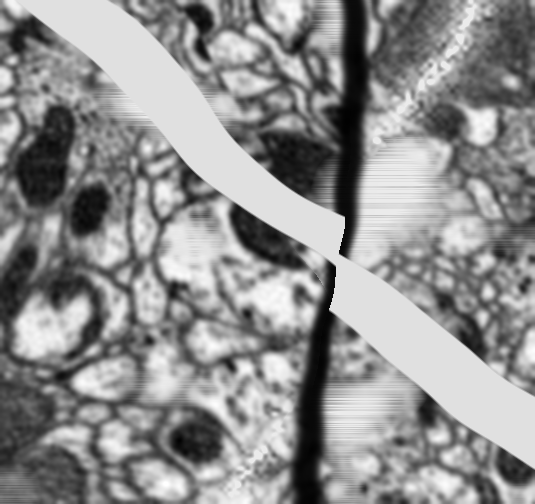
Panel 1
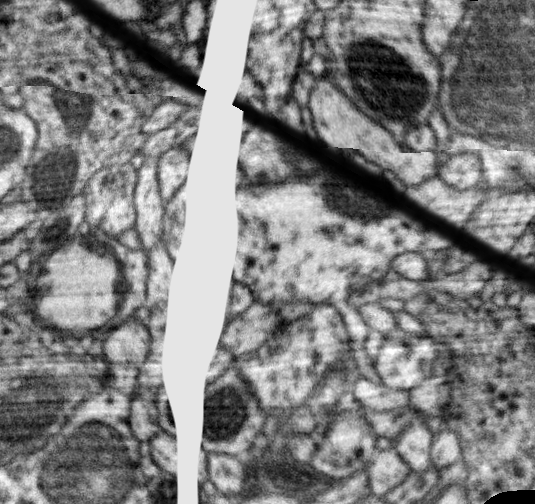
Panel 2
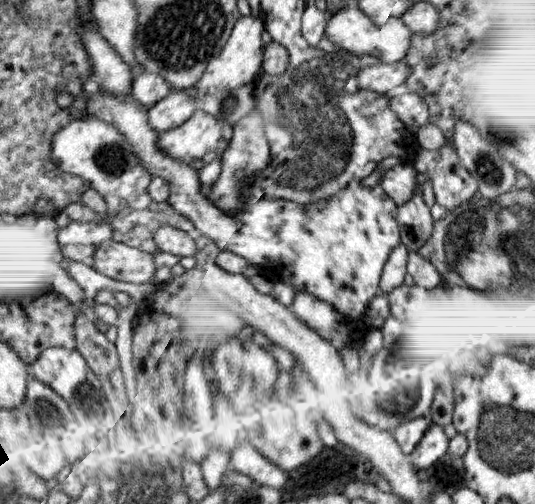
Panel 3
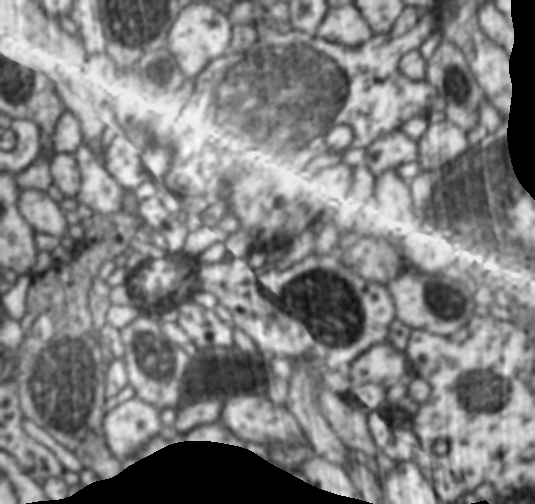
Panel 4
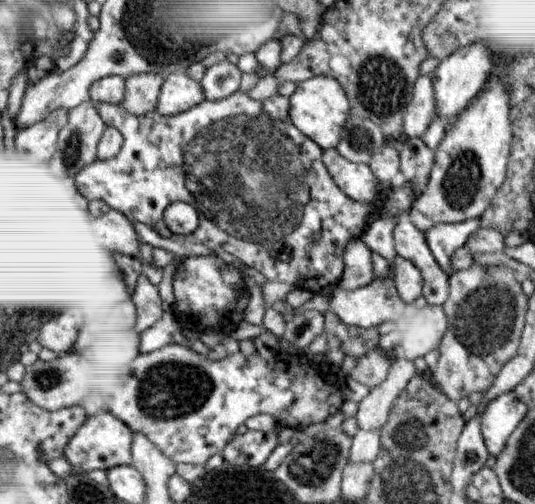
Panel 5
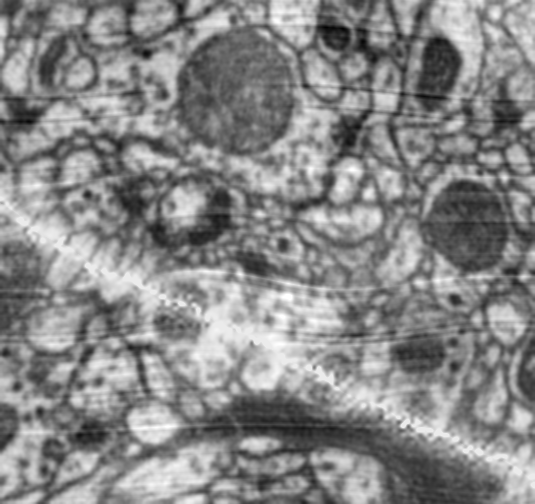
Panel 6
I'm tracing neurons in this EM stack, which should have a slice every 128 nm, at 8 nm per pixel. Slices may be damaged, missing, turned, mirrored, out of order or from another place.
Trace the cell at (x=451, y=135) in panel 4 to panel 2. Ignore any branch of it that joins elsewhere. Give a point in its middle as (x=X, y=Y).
(x=109, y=196)

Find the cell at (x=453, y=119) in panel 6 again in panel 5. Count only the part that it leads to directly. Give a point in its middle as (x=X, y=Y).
(x=444, y=240)

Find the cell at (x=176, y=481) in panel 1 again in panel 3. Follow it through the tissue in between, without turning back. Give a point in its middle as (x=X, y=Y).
(x=433, y=444)

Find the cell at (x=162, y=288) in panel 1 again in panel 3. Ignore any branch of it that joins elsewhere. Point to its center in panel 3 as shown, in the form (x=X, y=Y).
(x=425, y=275)

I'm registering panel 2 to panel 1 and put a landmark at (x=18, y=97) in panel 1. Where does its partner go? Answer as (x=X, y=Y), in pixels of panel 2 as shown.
(x=34, y=91)

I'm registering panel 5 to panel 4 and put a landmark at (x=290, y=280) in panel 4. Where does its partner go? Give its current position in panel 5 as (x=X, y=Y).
(x=198, y=372)

